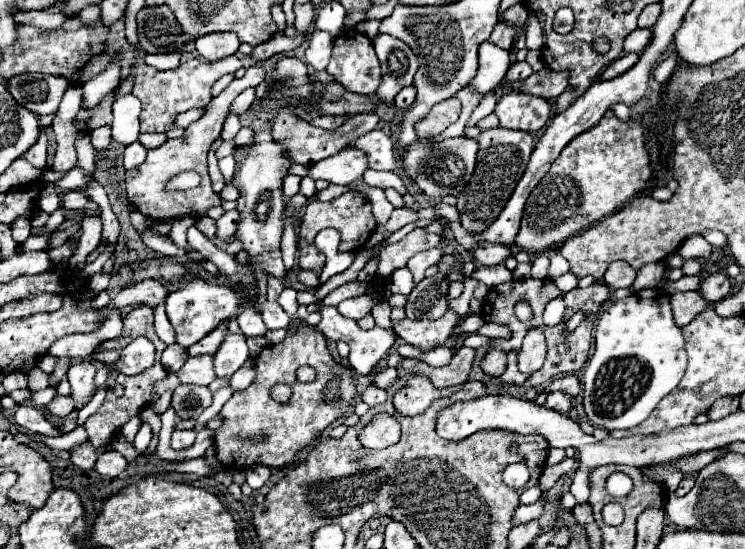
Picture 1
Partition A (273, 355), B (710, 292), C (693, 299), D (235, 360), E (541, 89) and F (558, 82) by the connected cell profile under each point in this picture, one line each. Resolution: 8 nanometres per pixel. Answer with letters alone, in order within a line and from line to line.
A
B
C
D
E F

